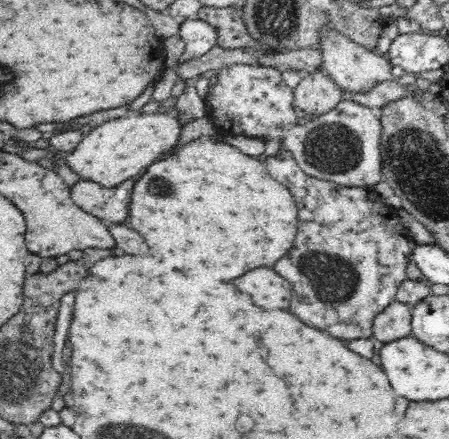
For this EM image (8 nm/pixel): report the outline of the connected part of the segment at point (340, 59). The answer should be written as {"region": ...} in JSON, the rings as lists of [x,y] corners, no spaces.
{"region":[[[322,27],[319,31],[319,49],[321,49],[323,69],[340,89],[350,92],[365,92],[378,83],[393,78],[392,64],[385,56],[376,55],[372,50],[354,43],[344,34],[330,28]]]}

